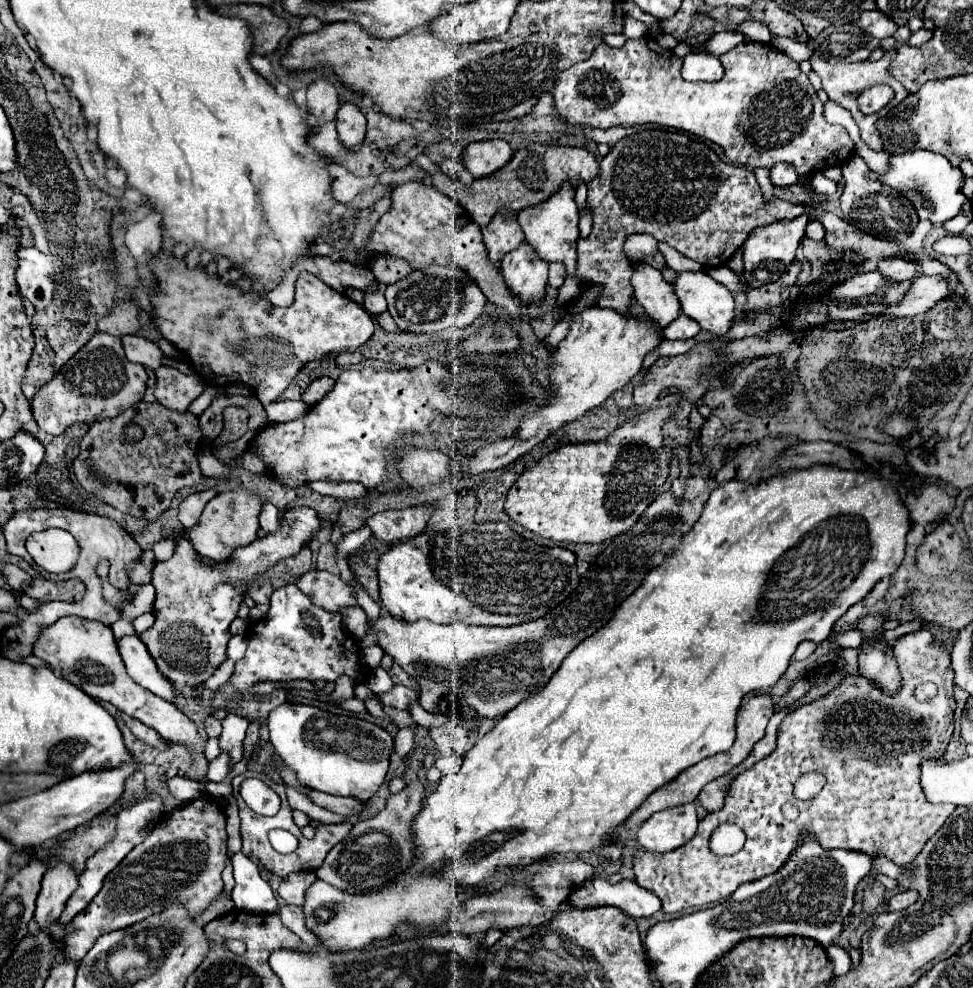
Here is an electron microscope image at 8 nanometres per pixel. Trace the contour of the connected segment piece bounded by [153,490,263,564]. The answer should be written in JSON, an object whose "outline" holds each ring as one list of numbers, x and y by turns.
{"outline":[[247,490,221,492,213,500,209,500,205,504,205,510,203,510,197,526,193,526,193,528,179,526,177,528,177,536,165,536,163,540,159,540,153,546,153,554,155,554,157,560,169,560,169,556,173,554,173,548,175,548,177,540,183,538,183,536,187,536,199,556,205,556,205,558,209,558,213,562,219,562,219,564,221,562,229,562,231,554,235,552,235,548,249,546,251,542,257,540,261,504,263,504,261,496,259,494,251,494]]}

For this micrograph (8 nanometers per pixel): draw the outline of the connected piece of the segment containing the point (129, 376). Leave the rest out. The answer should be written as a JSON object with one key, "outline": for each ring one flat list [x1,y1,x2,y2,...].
{"outline":[[97,332,71,360,67,360,55,376,37,390,31,400,31,412,39,428,51,436,63,434,73,424,93,424,121,414,143,398,147,372,141,364,125,358,117,336]]}

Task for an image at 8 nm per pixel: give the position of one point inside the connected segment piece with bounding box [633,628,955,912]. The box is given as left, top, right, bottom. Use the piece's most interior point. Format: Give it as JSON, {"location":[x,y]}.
{"location":[869,745]}

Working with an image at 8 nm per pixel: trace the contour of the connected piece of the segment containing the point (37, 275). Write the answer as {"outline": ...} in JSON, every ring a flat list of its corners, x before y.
{"outline":[[37,248,17,250,17,286,19,292,33,302,35,308,45,308,55,292,55,266]]}

